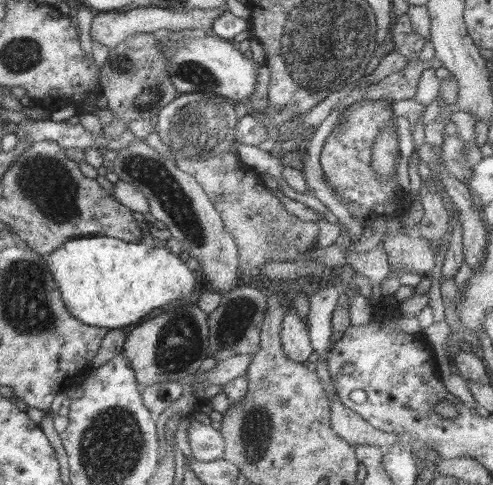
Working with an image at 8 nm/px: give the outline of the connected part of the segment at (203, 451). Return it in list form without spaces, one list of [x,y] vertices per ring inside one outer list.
[[[194,414],[188,416],[190,425],[188,425],[188,441],[190,443],[190,449],[192,455],[202,461],[210,461],[220,459],[223,457],[226,451],[226,442],[223,439],[223,435],[220,434],[219,430],[213,429],[212,425],[206,425],[206,423],[200,423],[194,418]]]

